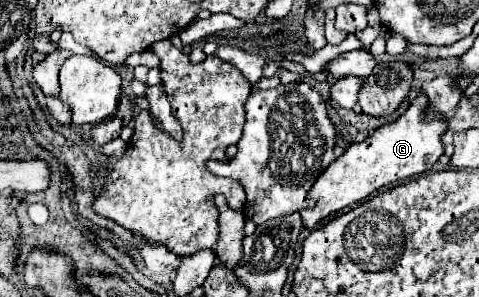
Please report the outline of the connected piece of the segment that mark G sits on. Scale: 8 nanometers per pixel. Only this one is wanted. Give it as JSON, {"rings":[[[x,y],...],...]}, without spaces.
{"rings":[[[418,94],[408,110],[398,116],[394,122],[388,122],[376,128],[366,140],[352,144],[340,158],[336,158],[314,182],[308,190],[308,196],[316,202],[312,208],[302,210],[302,226],[314,228],[320,220],[328,218],[330,214],[364,200],[374,190],[418,176],[432,170],[432,164],[444,154],[444,146],[440,142],[442,134],[446,132],[446,120],[428,120],[422,118],[422,108],[426,106],[426,96]]]}

